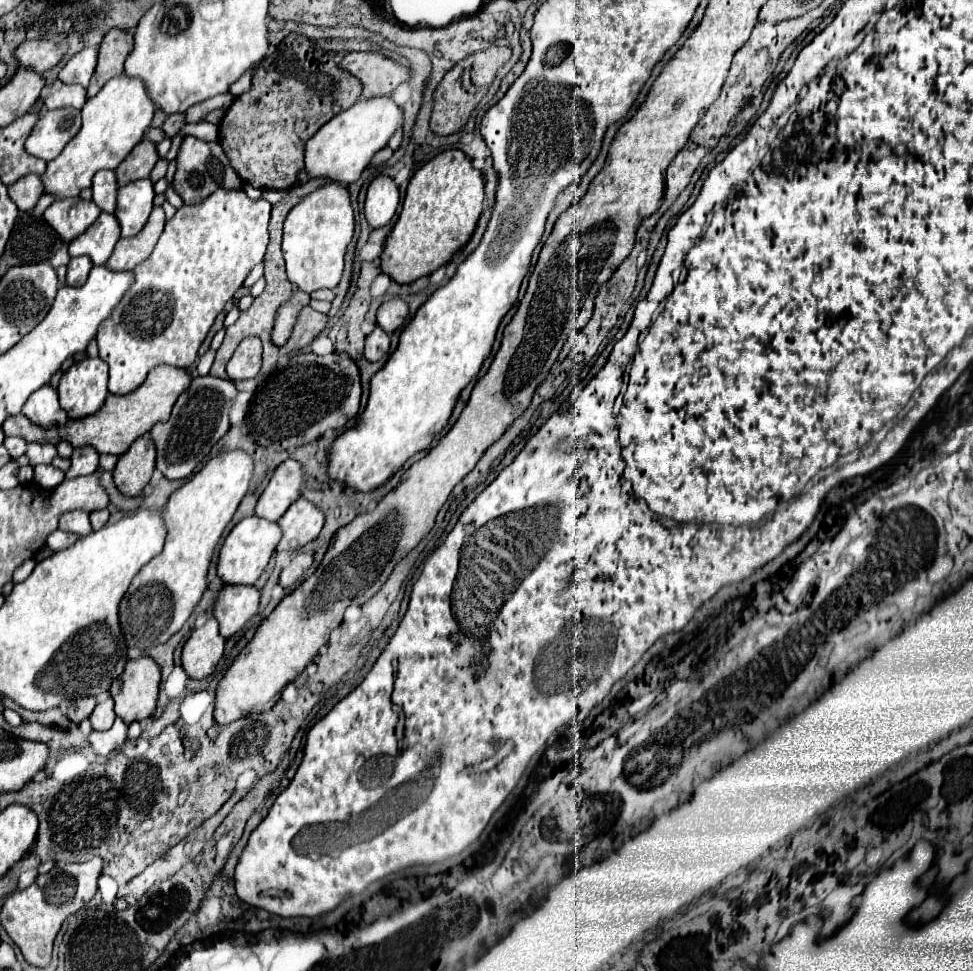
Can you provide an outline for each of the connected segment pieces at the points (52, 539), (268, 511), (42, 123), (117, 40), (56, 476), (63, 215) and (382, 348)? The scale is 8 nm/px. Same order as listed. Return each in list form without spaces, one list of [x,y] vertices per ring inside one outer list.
[[[60,529],[56,531],[56,533],[52,533],[50,537],[48,537],[48,541],[46,541],[46,545],[56,553],[56,551],[62,551],[62,549],[66,549],[66,547],[70,547],[74,541],[76,541],[78,537],[72,533],[62,533]]]
[[[284,461],[274,471],[268,487],[260,495],[256,515],[268,521],[278,521],[288,511],[288,507],[302,495],[304,479],[304,467],[298,461]]]
[[[76,109],[46,111],[40,117],[38,125],[32,129],[26,141],[26,151],[44,161],[52,161],[74,139],[80,127],[82,127],[80,111]]]
[[[114,27],[106,33],[98,51],[98,67],[88,87],[88,97],[94,97],[108,79],[124,73],[124,61],[134,47],[134,37],[126,29]]]
[[[36,465],[34,467],[33,481],[42,489],[52,489],[59,485],[65,479],[65,472],[49,465]]]
[[[64,197],[56,199],[44,211],[44,219],[64,241],[72,241],[80,233],[84,233],[98,219],[100,213],[102,211],[94,201],[84,201],[80,197]]]
[[[376,327],[368,337],[366,337],[366,349],[364,349],[364,357],[368,361],[380,361],[390,349],[390,337]]]

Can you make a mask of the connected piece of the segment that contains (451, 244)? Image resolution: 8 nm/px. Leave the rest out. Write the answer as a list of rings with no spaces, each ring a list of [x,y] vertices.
[[[458,149],[436,155],[410,179],[402,213],[386,239],[380,257],[380,269],[396,283],[414,283],[416,279],[434,273],[470,241],[482,215],[482,203],[484,177],[468,157]]]

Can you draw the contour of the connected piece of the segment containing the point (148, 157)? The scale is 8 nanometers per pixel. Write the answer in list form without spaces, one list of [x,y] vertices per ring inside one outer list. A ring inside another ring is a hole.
[[[142,139],[132,149],[132,153],[118,165],[118,169],[116,169],[118,185],[126,185],[130,181],[148,177],[150,171],[154,169],[154,165],[156,165],[156,161],[158,161],[156,143],[152,143],[150,139]]]

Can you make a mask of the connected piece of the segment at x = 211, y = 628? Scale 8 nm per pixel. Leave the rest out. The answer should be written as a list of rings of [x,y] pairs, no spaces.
[[[208,619],[204,627],[194,629],[182,649],[182,667],[192,679],[206,679],[214,673],[224,655],[226,639],[218,631],[218,621]]]

